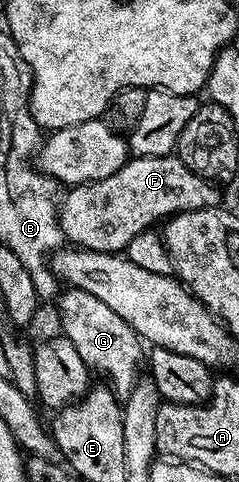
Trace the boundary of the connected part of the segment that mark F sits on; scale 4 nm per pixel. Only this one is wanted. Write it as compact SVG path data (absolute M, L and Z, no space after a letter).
M175 154L162 157L132 157L122 165L122 169L118 169L118 173L110 173L110 177L102 181L69 186L60 200L60 228L65 240L77 248L120 253L127 249L135 235L149 230L156 222L159 224L177 215L179 211L221 206L220 191L221 188L217 184L206 181L190 169L186 169L184 162Z

